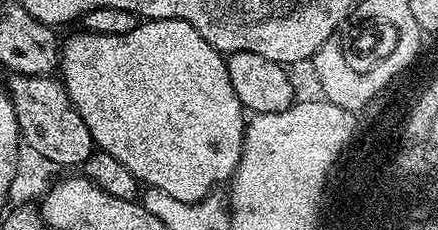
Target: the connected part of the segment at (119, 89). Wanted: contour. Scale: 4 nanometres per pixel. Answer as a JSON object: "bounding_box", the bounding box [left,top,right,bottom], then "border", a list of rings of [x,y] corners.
{"bounding_box":[59,18,247,202],"border":[[[151,18],[141,20],[137,27],[131,28],[126,34],[93,34],[90,30],[82,29],[81,34],[73,34],[69,39],[62,41],[59,46],[59,78],[63,83],[71,104],[83,118],[83,124],[93,137],[93,145],[97,150],[106,150],[119,164],[127,164],[127,168],[146,187],[154,186],[175,200],[184,202],[199,202],[206,198],[214,189],[216,182],[228,183],[233,177],[233,171],[240,162],[241,145],[244,142],[244,132],[247,123],[247,114],[241,105],[239,96],[235,96],[235,88],[231,88],[231,76],[225,67],[226,59],[222,51],[215,49],[187,20],[182,18]]]}

